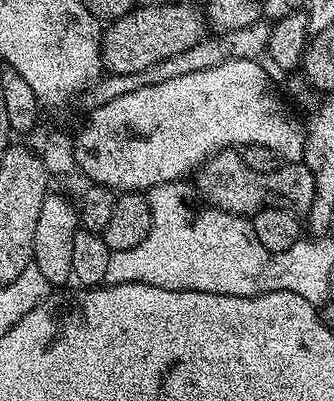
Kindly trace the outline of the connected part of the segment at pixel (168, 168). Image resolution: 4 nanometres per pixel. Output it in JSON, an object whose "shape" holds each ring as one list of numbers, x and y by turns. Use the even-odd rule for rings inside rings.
{"shape":[[236,59,235,61,225,61,224,63,220,63,220,67,212,67,208,71,192,71,192,75,180,75,180,79,168,79,165,81,165,83,156,83,156,87,140,87,140,91,131,91,128,95,120,95,120,99,112,99,112,103,104,103,104,107,100,107,99,109,93,110,89,114,90,117,86,121,86,126,83,127,82,130,79,131,79,133,76,133,76,136,74,137,74,162,77,165,77,168,80,170,82,169,82,173,89,179,93,184,96,185,107,185,109,189,113,189,115,191,121,191,124,193,132,193,135,191,148,191,152,187,156,187,157,185,163,185,164,183,168,183,169,181,176,181,181,182,183,180,182,176,185,175,186,172,197,170,199,165,202,165,209,159,210,157,213,157,215,153,224,150,224,149,233,149,235,147,245,147,248,145,259,145,260,147,272,147,272,151,276,151,280,154,282,157,283,162,286,163,298,163,303,160,306,156,306,135,308,132,307,126,305,124,301,125,300,122,297,121,294,117,289,117,288,114,286,114,286,109,284,106,282,106,283,98,280,96,278,98,278,93,276,90,274,90,274,85,272,82,270,82,270,77,268,74,266,74,266,69,264,66,262,66,263,62,261,60,255,59,253,61,249,61,248,59]]}

